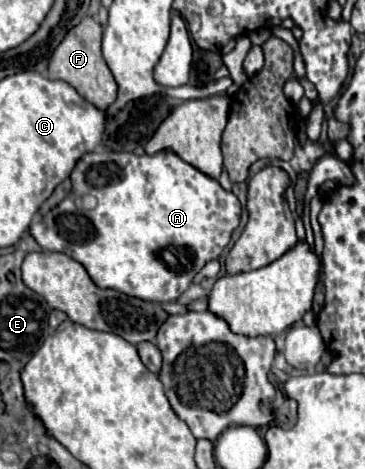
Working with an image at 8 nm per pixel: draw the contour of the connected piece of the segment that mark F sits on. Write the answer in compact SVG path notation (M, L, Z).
M86 16L60 42L60 46L52 54L48 72L50 72L50 78L52 80L58 80L60 78L60 80L68 82L70 86L74 86L76 92L80 96L84 96L90 104L94 104L98 110L108 110L108 106L116 100L116 80L114 80L110 68L106 66L106 62L102 58L100 42L102 42L102 26L94 18Z

